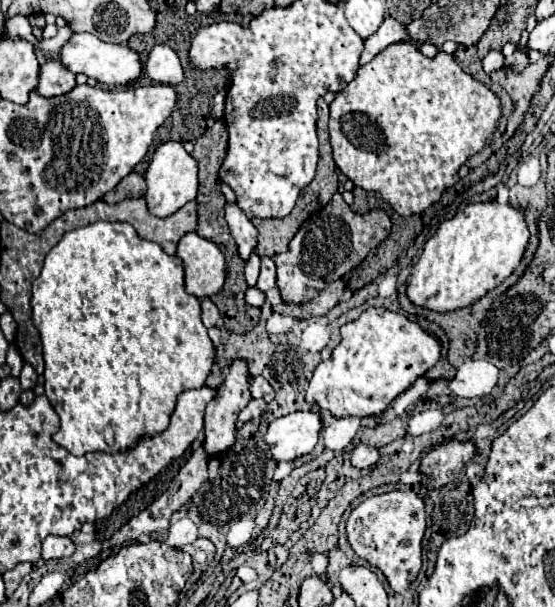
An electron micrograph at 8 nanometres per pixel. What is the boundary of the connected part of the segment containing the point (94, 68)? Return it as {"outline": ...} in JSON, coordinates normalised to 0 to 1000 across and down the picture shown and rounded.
{"outline":[[[132,54],[124,68],[110,77],[103,97],[128,120],[153,120],[157,127],[168,127],[186,140],[225,140],[254,124],[254,100],[243,84],[236,84],[229,74],[186,71],[164,54]]]}

